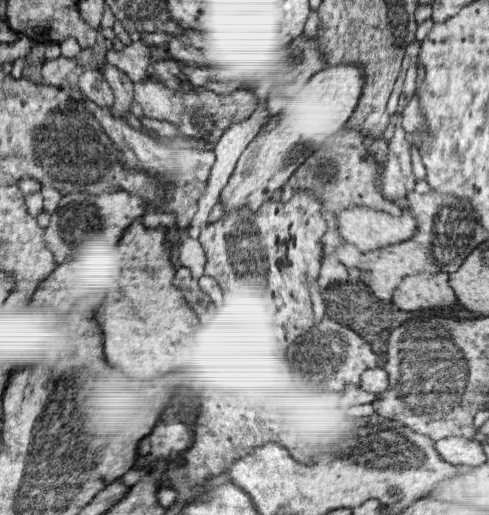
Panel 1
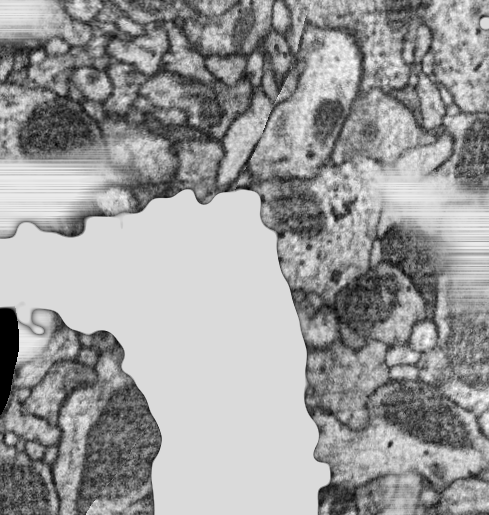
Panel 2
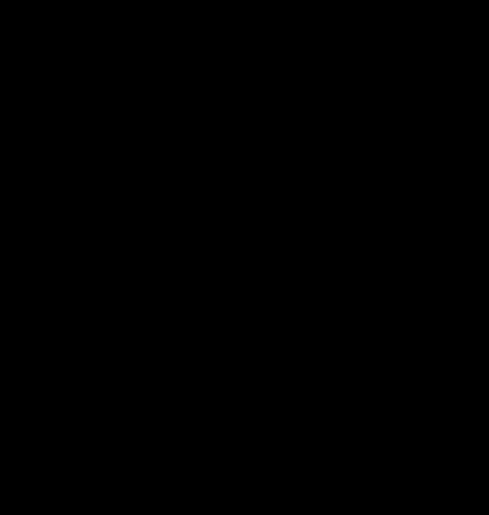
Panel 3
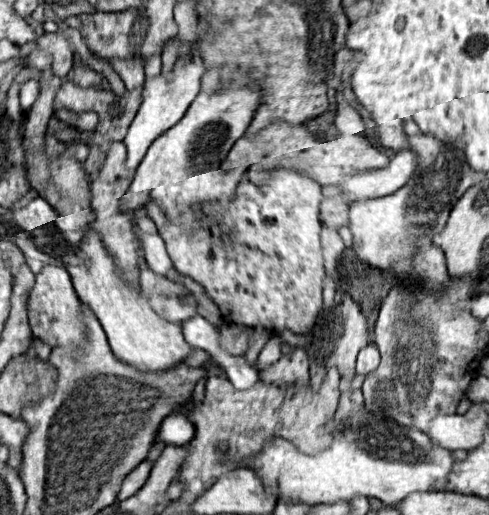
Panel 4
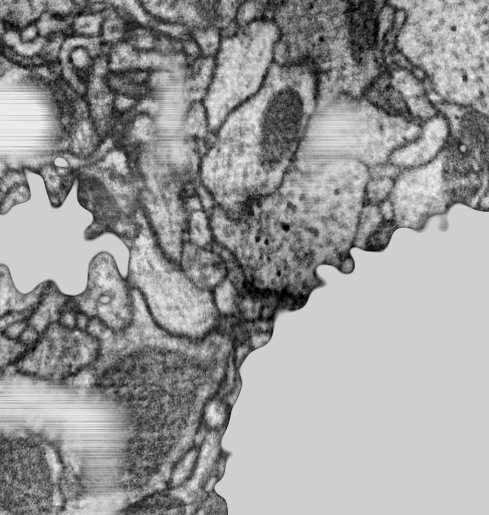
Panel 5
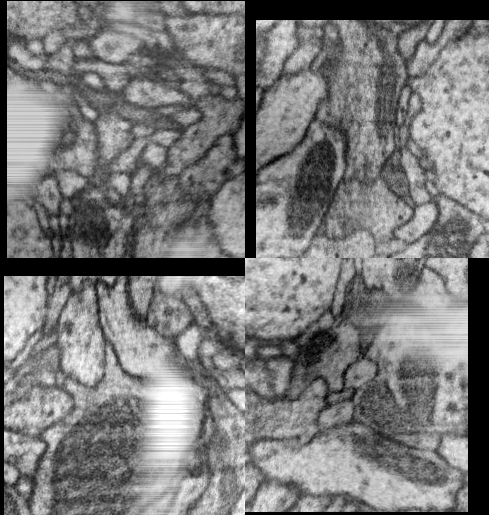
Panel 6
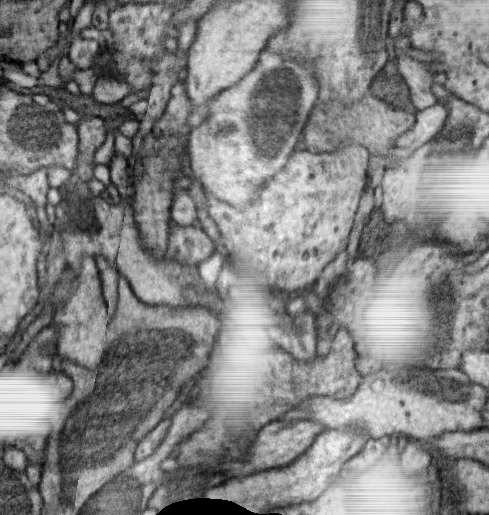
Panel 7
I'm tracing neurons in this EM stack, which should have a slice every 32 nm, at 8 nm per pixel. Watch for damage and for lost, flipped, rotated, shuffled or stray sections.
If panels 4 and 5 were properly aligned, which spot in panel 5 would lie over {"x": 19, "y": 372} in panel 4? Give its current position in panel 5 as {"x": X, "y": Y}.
{"x": 56, "y": 337}

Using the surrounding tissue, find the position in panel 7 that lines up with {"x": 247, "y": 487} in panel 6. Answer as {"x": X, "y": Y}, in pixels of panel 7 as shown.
{"x": 299, "y": 440}

